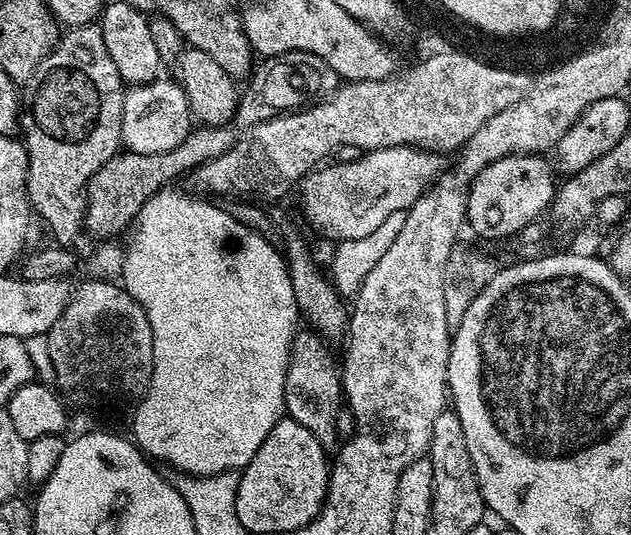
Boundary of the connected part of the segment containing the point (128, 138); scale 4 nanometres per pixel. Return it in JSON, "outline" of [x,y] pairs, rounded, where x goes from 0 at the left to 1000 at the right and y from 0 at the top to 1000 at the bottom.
{"outline":[[[250,144],[239,155],[206,161],[195,189],[192,273],[214,286],[265,286],[288,267],[303,243],[300,191],[287,157],[273,146]]]}

